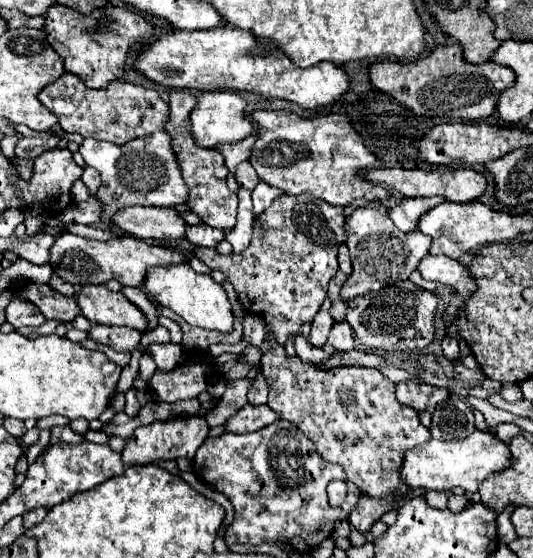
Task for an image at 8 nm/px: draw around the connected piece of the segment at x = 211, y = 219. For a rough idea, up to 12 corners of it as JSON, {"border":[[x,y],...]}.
{"border":[[170,91],[172,137],[186,205],[216,229],[236,225],[238,197],[224,157],[194,147],[188,127],[196,99]]}

